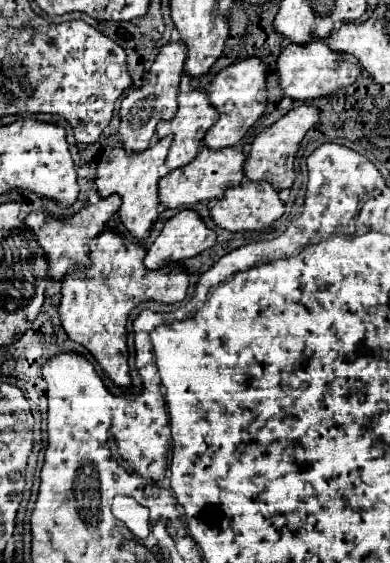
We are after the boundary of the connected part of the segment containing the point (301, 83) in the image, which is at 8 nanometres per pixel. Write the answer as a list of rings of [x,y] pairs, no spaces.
[[[310,40],[306,42],[306,46],[290,42],[282,48],[276,68],[280,74],[280,86],[284,90],[284,96],[290,96],[292,100],[310,100],[334,94],[338,88],[352,84],[358,74],[358,62],[350,56],[330,50],[326,40]]]

